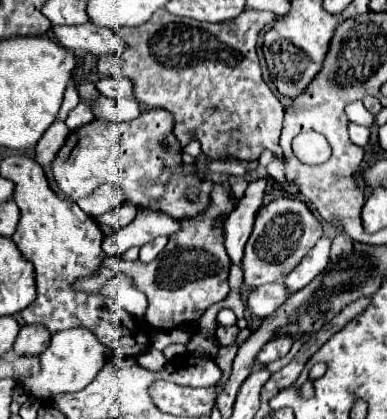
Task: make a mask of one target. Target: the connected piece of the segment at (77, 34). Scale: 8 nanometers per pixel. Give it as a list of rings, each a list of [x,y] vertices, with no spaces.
[[[93,22],[75,24],[75,26],[53,26],[53,34],[57,36],[59,44],[71,50],[85,50],[95,56],[101,54],[117,54],[117,50],[125,48],[119,36],[113,34],[111,28],[95,26]]]

